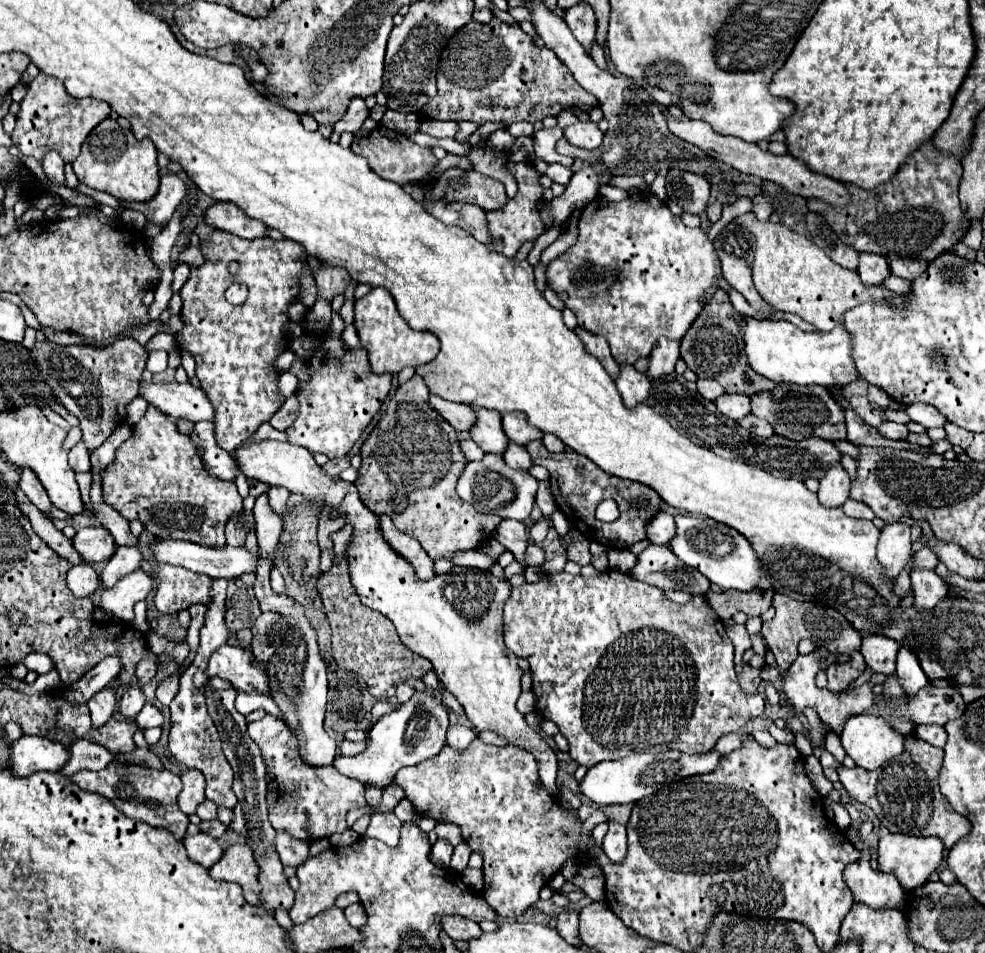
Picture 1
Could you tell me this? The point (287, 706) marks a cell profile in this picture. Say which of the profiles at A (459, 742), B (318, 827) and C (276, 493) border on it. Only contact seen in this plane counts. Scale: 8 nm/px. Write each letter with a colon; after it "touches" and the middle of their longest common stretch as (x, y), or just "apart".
A: apart
B: touches (298, 748)
C: touches (271, 507)

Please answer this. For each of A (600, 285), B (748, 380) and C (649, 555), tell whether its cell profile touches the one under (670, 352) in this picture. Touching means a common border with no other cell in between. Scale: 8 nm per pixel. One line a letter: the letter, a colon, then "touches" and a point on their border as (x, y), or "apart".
A: touches (667, 338)
B: touches (679, 349)
C: apart

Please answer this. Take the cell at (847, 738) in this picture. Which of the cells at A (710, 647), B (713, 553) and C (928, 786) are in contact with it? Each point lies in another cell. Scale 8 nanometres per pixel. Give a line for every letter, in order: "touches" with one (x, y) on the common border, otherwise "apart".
A: apart
B: apart
C: touches (886, 760)

